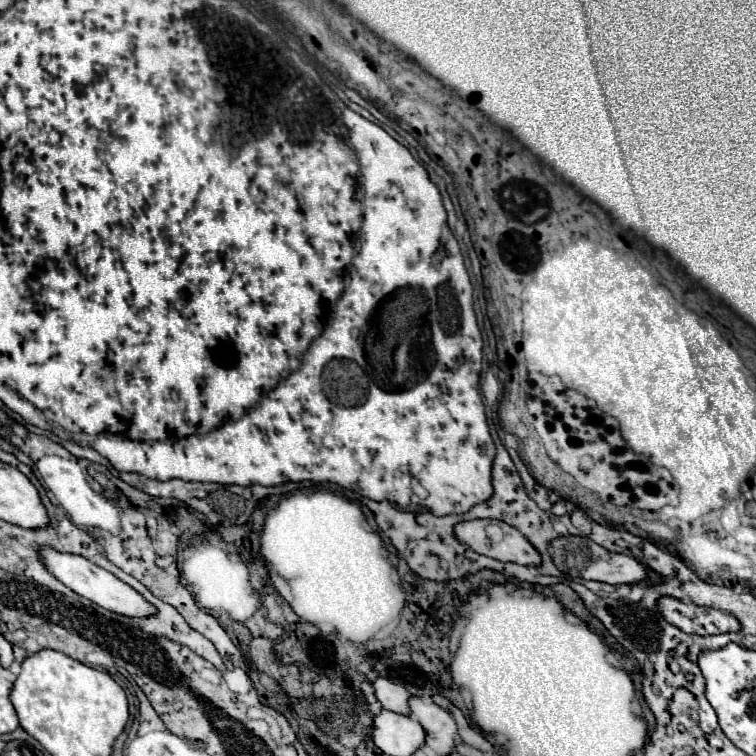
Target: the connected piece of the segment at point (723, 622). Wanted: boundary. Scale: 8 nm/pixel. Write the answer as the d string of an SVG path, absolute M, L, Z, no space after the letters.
M660 598L658 608L670 624L688 634L738 632L738 628L742 628L742 624L738 624L738 618L730 616L728 612L686 604L674 598Z

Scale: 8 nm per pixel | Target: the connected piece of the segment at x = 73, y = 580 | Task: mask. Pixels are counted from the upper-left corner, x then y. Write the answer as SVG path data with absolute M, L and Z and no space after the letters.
M42 548L42 558L46 562L46 568L68 588L72 588L76 594L92 600L94 604L120 614L120 616L128 616L128 618L146 618L146 616L154 616L154 612L158 612L154 608L154 604L150 604L142 594L138 594L132 586L128 586L126 582L118 580L112 572L106 572L104 568L98 568L96 564L92 564L90 560L86 560L84 556L76 556L76 554L60 554L56 550L50 548Z

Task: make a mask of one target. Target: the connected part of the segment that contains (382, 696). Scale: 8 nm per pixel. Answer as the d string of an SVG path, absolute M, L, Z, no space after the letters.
M376 678L372 686L374 686L374 694L378 702L382 704L382 708L398 712L398 714L410 714L408 704L406 704L406 700L410 698L410 692L404 686L394 684L388 678Z

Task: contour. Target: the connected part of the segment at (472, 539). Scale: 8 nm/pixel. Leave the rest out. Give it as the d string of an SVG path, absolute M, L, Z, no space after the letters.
M470 520L460 522L456 538L468 544L474 552L496 558L500 562L516 562L522 566L540 566L540 552L514 526L502 520Z

